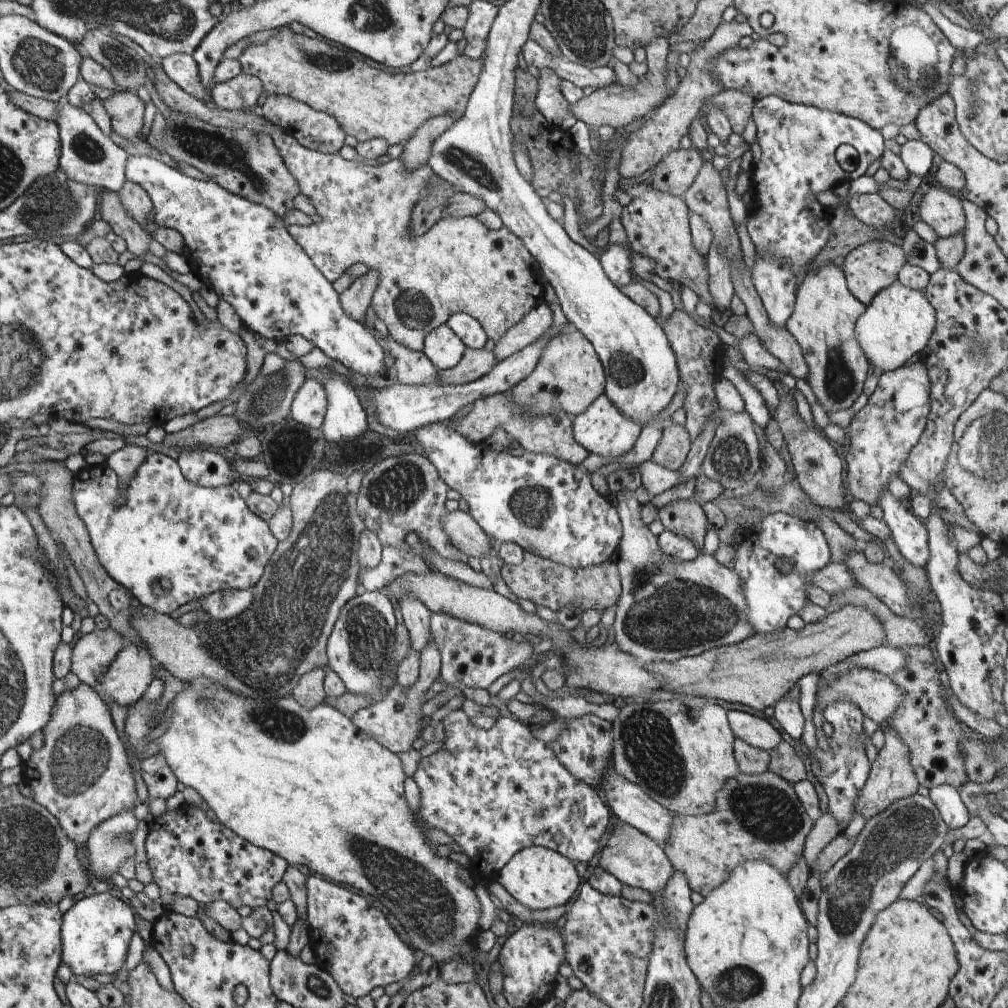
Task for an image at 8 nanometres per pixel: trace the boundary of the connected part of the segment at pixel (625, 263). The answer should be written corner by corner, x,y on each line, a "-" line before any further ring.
610,243
601,256
601,264
610,279
618,286
628,286
633,283
632,262
628,246

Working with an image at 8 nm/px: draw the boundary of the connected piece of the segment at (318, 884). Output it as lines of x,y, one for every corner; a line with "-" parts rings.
310,875
307,880
307,917
309,925
309,944
315,954
316,965
329,972
344,994
366,996
376,986
388,986
404,980
416,968
415,950
408,948
400,936
390,926
388,918
362,894
352,892
350,888
342,888
330,880

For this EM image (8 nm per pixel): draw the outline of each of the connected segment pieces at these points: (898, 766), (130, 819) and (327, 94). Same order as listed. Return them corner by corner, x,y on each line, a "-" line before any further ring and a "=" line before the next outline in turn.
884,727
885,744
871,764
871,769
862,790
856,798
856,814
869,819
886,810
893,802
910,798
918,792
919,782
910,764
908,746
902,742
900,734
894,728
=
132,808
132,810
126,810
126,812
114,814
112,818
102,821
100,825
94,828
89,840
86,841
86,847
90,853
90,874
94,874
96,879
105,882
112,878
113,873
120,874
121,865
127,859
136,856
136,850
134,850
134,844
132,844
132,832
136,830
136,824
139,824
139,822
140,820
136,822
134,808
=
290,27
282,28
281,32
278,30
278,34
274,34
264,44
249,43
237,59
244,73
261,79
265,95
280,94
296,98
314,110
333,116
344,132
354,136
359,143
370,139
383,139
388,146
406,144
426,121
435,116
452,114
455,121
460,120
473,90
481,80
482,69
485,68
484,57
472,59
462,54
456,60
442,66
430,67
424,72
400,72
392,76
392,72
386,72
385,69
374,70
374,66
366,60
360,62
360,58
352,50
332,46
320,38
297,34

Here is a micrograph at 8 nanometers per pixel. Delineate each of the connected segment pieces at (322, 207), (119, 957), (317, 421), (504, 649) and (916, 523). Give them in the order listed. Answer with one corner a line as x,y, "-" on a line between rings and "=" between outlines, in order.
274,130
271,134
273,142
276,144
278,151
281,152
282,158
285,160
286,166
290,170
290,174
293,174
294,178
297,179
298,186
301,187
301,193
304,196
308,196
316,208
318,216
322,218
322,222
316,222
310,224
310,226
302,225
290,225
288,226
289,233
293,235
296,239
298,246
302,247
302,250
306,251
306,254
313,259
315,267
322,271
331,283
333,283
337,278
344,274
347,268
352,266
352,264
366,264
369,270
376,270
380,274
380,280
378,280
378,288
374,290
374,296
372,296
371,305
372,310
376,312
376,316
386,324
389,336
394,338
398,344
406,346
416,352
422,351
425,348
425,338
429,336
432,330
439,326
446,326
449,318
456,313
466,313
472,316
472,318
478,319
481,325
484,327
488,338
492,338
494,342
500,340
506,332
516,326
522,319
528,314
532,309
536,309
541,301
544,300
545,290
543,288
543,276
537,266
533,255
530,254
529,249
522,242
521,238
518,238
513,231
508,230
505,226
499,230
492,230
487,228
477,217
462,217
462,218
450,218
450,216
445,216
439,219
439,221
428,229
426,234
422,236
412,236
410,234
410,222
412,221
413,210
417,206
417,202
420,202
424,196
430,196
430,182
432,180
440,180
440,178
435,174
432,167
429,165
422,166
418,170
412,170
408,172
404,162
400,159
395,160
383,160
382,164
379,166
368,166
359,163
358,160
349,161
344,160
340,153
334,154
322,154
322,152
316,152
315,150
307,149
302,146
295,138
292,138
285,130
276,131
=
107,891
86,896
65,913
62,921
61,960
76,976
98,976
123,972
130,938
134,936
136,920
132,908
118,896
=
306,379
302,388
294,395
290,416
310,428
320,429
326,418
328,400
320,381
=
431,613
430,628
433,641
442,654
442,680
449,686
458,683
468,688
487,689
502,674
523,668
534,658
532,642
514,642
501,632
458,620
449,614
=
889,490
880,494
878,505
884,512
882,519
888,524
892,539
902,556
914,566
925,567
930,560
925,523
902,502
898,502

